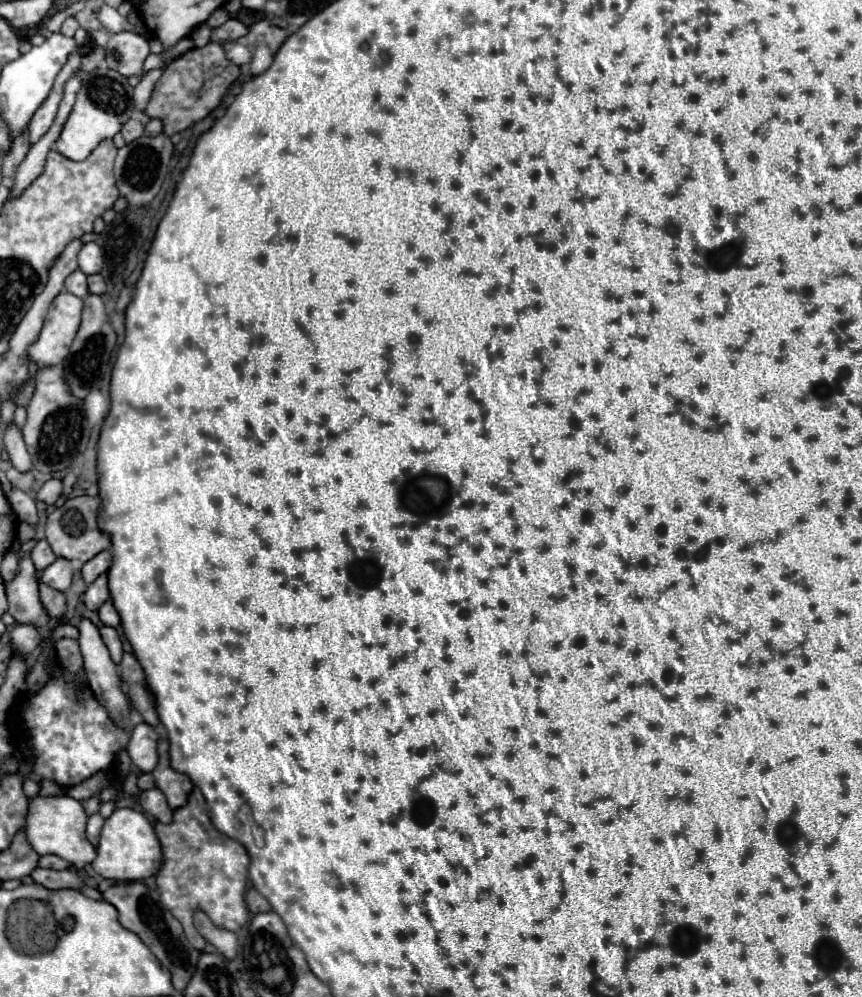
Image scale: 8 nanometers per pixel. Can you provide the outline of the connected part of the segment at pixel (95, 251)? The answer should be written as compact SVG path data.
M88 242L80 248L78 268L84 274L98 274L102 270L102 264L104 264L104 256L102 256L102 250L96 242Z

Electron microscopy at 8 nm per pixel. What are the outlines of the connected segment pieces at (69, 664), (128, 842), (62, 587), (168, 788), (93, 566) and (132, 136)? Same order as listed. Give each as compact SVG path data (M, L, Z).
M60 638L56 642L56 652L58 652L58 660L60 664L68 670L68 672L80 672L84 668L84 660L80 654L80 646L76 640L70 638Z
M130 808L114 810L112 816L104 822L100 834L100 844L96 850L96 858L92 862L94 872L110 880L144 880L158 872L160 862L162 862L160 842L148 818L142 812Z
M58 558L54 564L50 564L40 578L44 584L48 584L54 590L66 592L70 588L72 582L72 568L70 568L70 560L66 558Z
M168 740L158 742L158 756L160 756L160 760L158 760L158 766L152 772L152 776L156 778L156 786L166 794L168 806L172 810L176 810L176 808L186 804L186 798L194 786L186 774L180 774L170 766Z
M108 550L96 554L92 560L88 560L88 562L82 566L82 578L84 578L84 582L86 582L86 584L92 584L100 574L108 572L110 564L112 564L112 556L110 556Z
M128 120L124 126L122 126L122 132L120 132L122 136L124 136L124 140L126 142L134 142L136 138L140 138L142 134L144 134L144 126L138 122L138 120Z

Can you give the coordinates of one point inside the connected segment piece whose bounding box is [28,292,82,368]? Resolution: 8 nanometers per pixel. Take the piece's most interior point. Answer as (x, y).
(63, 319)

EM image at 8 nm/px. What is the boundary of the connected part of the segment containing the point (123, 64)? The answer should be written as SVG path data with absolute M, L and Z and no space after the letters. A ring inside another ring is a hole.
M134 32L112 34L106 46L106 62L124 76L142 76L142 64L150 54L148 40Z

